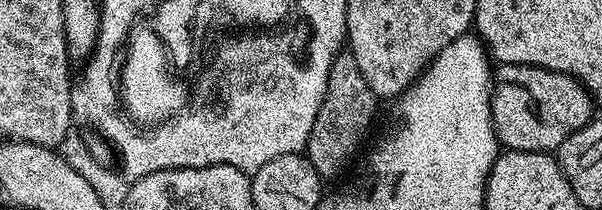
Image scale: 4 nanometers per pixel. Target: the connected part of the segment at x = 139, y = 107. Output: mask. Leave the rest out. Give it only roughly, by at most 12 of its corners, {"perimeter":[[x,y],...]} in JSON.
{"perimeter":[[133,26],[118,84],[135,124],[187,106],[156,31]]}

